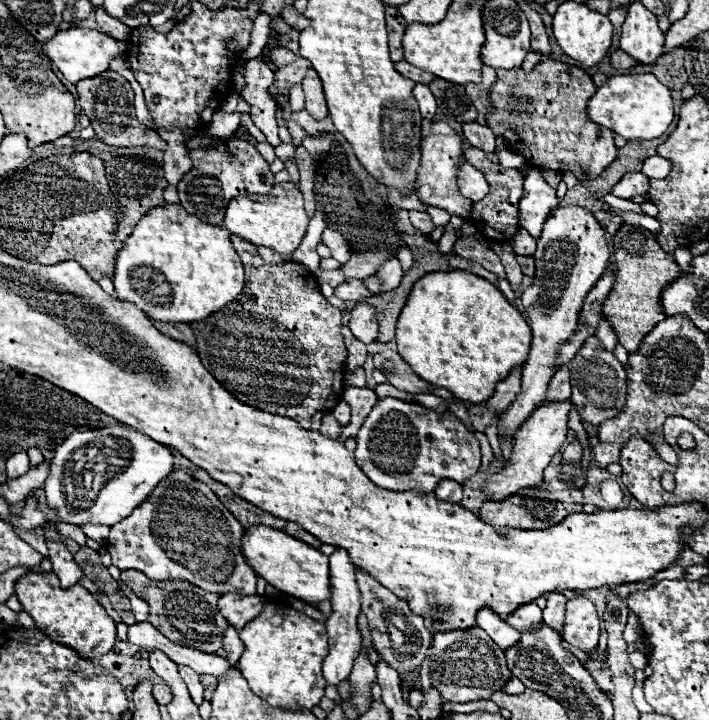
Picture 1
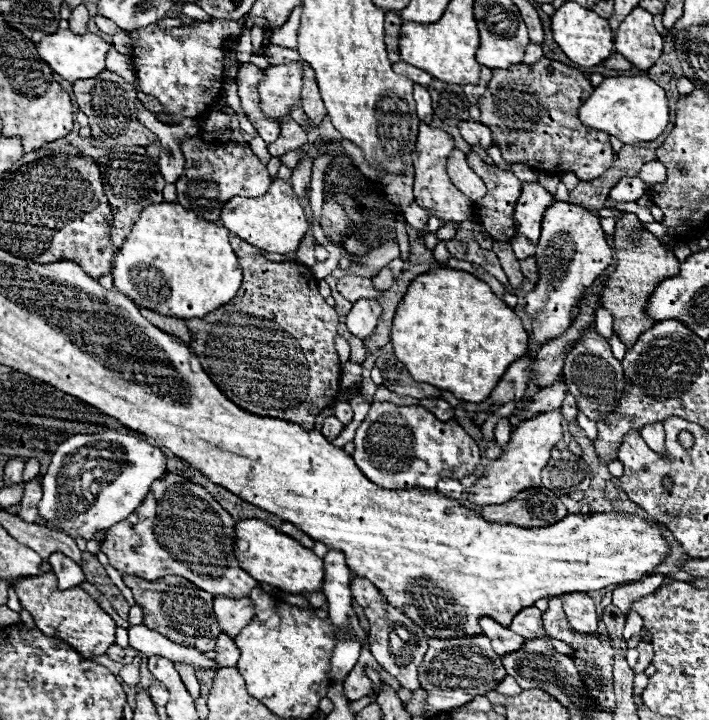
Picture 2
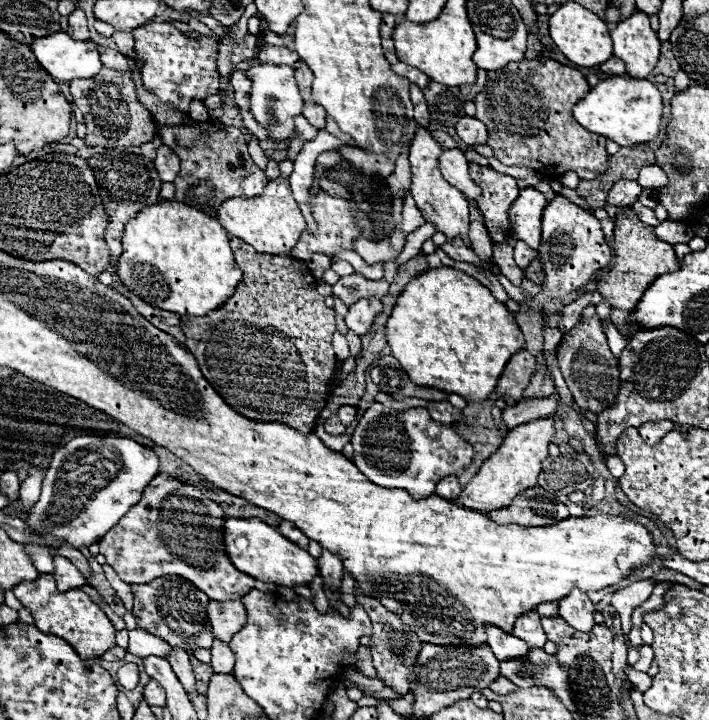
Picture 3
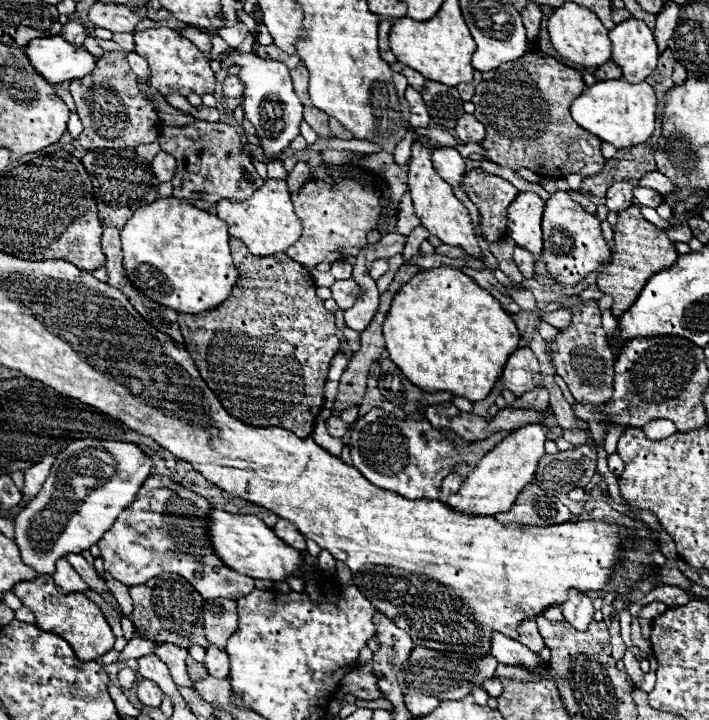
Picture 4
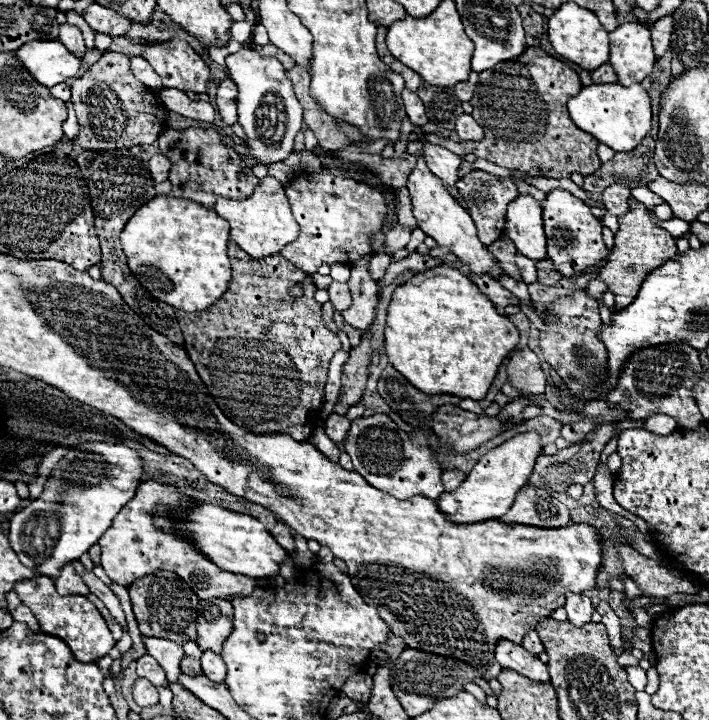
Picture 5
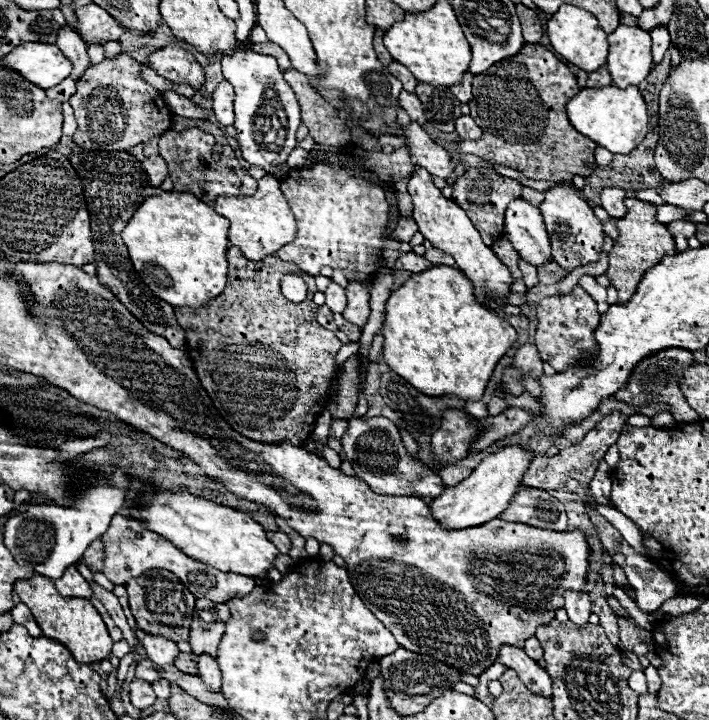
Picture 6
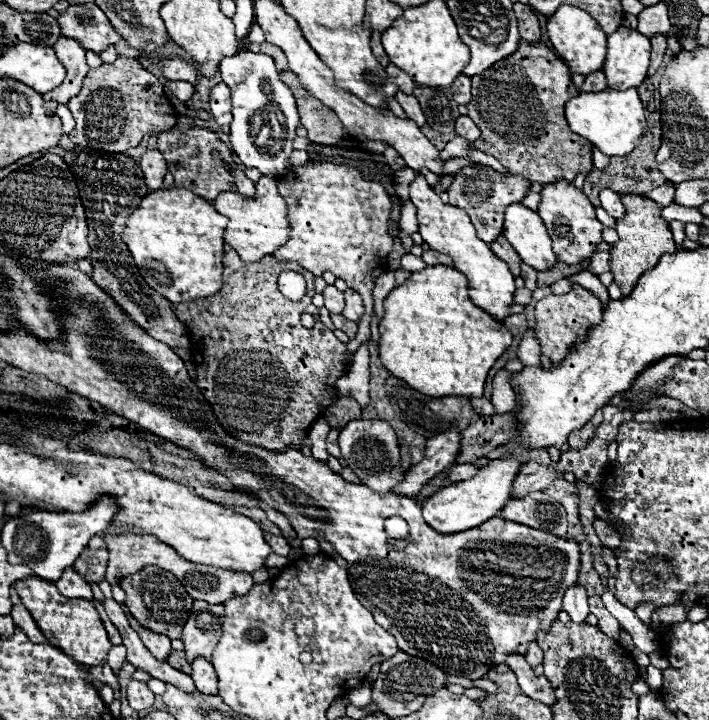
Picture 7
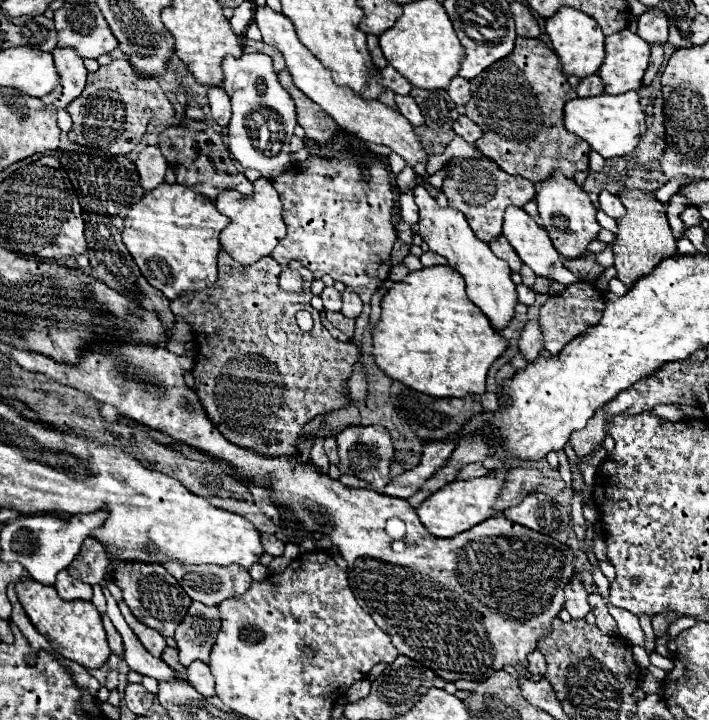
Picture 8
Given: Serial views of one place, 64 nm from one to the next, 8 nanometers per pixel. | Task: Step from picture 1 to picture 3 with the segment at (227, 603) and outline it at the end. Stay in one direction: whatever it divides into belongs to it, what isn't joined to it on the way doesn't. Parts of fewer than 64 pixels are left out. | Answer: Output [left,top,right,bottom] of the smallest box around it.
[208,600,248,642]

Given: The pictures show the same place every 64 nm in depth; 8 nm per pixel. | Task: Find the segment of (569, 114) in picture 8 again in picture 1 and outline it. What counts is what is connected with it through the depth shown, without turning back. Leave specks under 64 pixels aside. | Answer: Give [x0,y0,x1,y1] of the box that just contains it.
[588,74,674,140]

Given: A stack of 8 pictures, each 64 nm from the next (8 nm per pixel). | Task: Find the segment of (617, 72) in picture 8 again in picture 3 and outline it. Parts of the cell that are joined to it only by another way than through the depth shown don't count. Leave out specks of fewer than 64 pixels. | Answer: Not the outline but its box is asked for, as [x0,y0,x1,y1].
[610,12,662,78]

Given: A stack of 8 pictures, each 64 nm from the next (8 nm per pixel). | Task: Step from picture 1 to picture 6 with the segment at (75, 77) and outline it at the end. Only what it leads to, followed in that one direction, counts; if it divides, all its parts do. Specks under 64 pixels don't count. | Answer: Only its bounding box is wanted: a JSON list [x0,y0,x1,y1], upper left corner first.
[2,42,72,90]

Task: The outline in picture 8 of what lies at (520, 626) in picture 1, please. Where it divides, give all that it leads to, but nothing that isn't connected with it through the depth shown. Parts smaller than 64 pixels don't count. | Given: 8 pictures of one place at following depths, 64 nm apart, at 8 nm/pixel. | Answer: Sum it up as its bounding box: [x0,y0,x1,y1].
[528,650,546,674]

